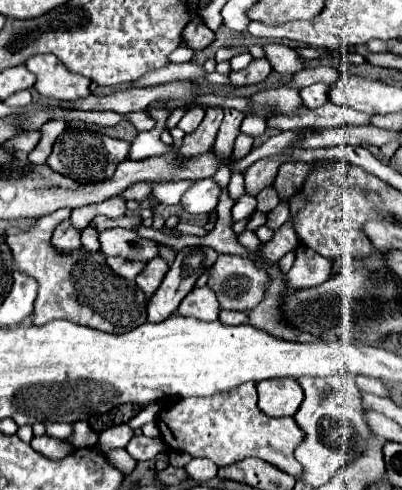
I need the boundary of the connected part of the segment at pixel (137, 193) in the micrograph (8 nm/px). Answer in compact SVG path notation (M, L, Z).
M135 183L135 185L131 185L127 191L123 191L121 193L121 197L123 199L135 199L135 201L143 201L143 199L147 199L149 195L151 195L151 185L153 183Z

